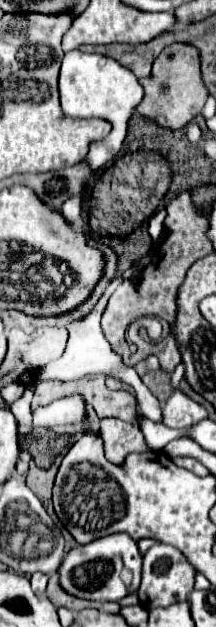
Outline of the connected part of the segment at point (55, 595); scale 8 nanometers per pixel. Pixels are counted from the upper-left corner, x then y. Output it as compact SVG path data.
M53 573L49 577L49 585L47 585L47 597L59 607L67 607L71 611L81 611L81 609L87 609L87 607L95 607L99 609L101 603L95 603L95 601L85 601L85 599L77 599L73 595L69 595L61 585L59 585L59 573Z

